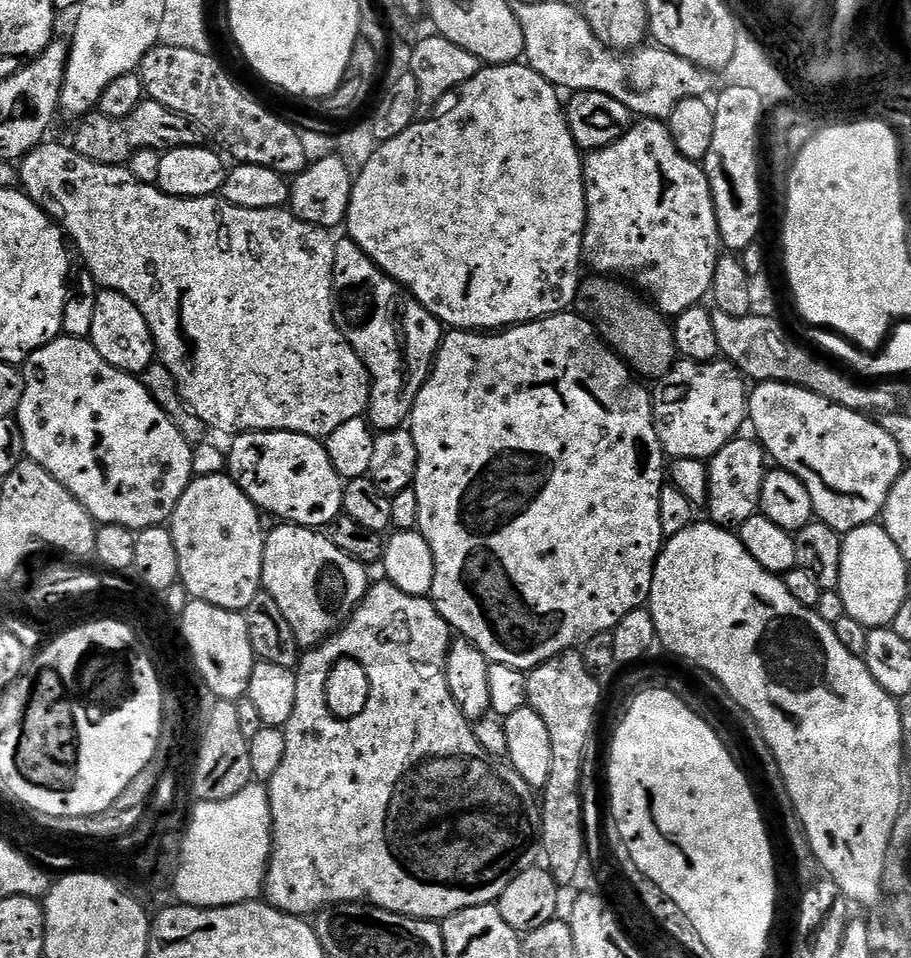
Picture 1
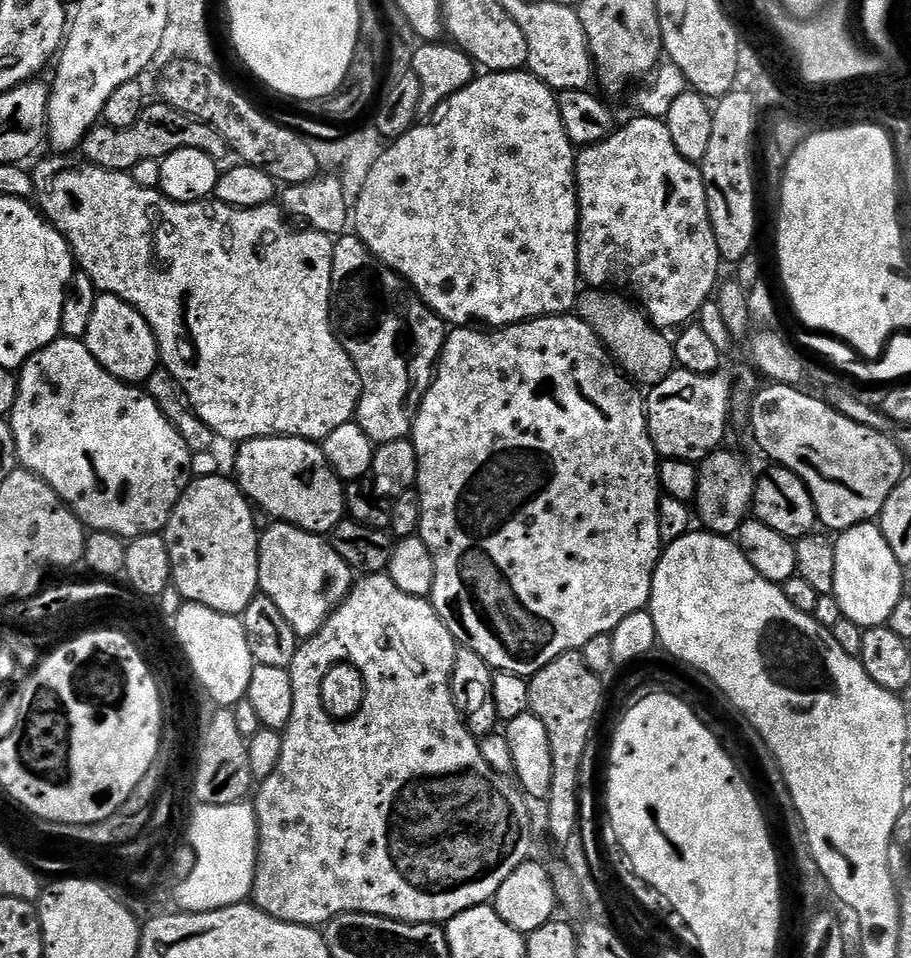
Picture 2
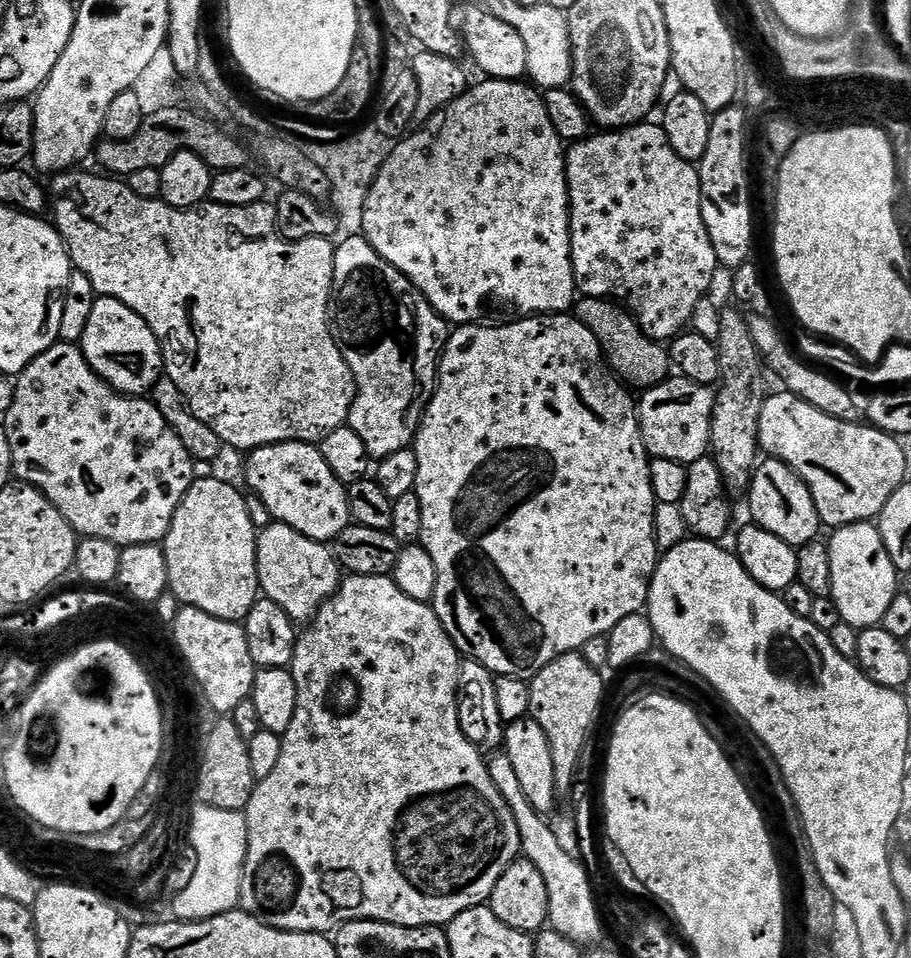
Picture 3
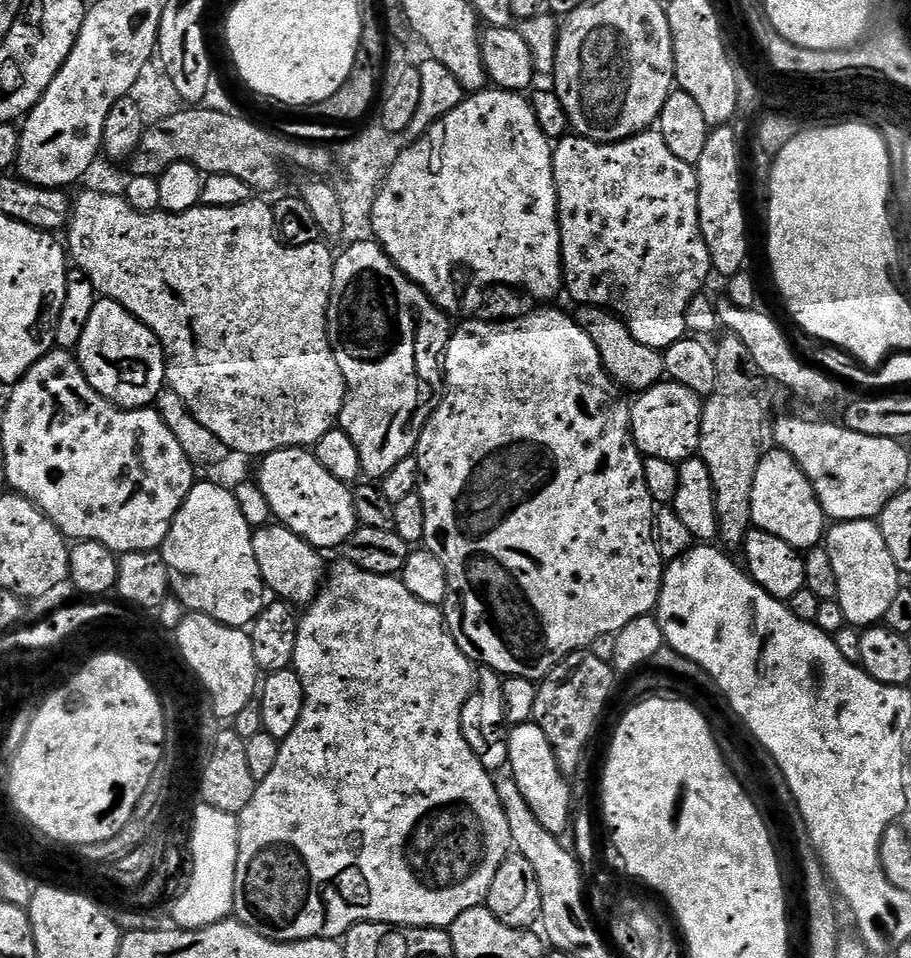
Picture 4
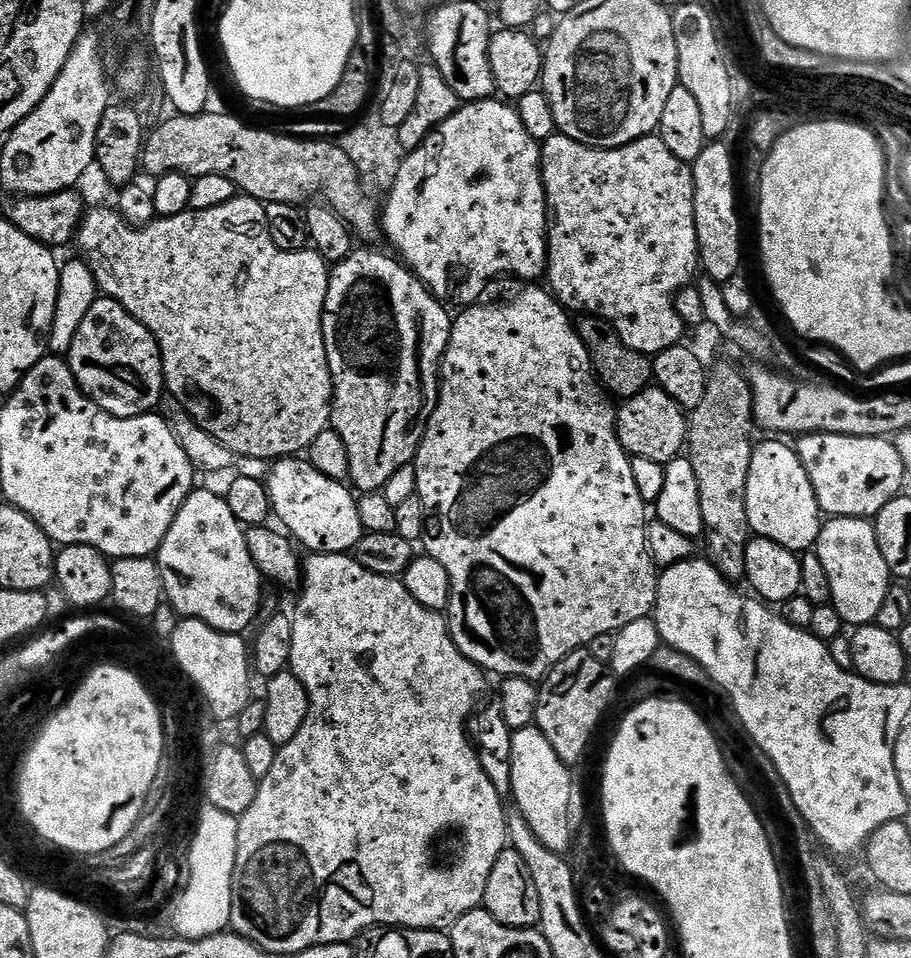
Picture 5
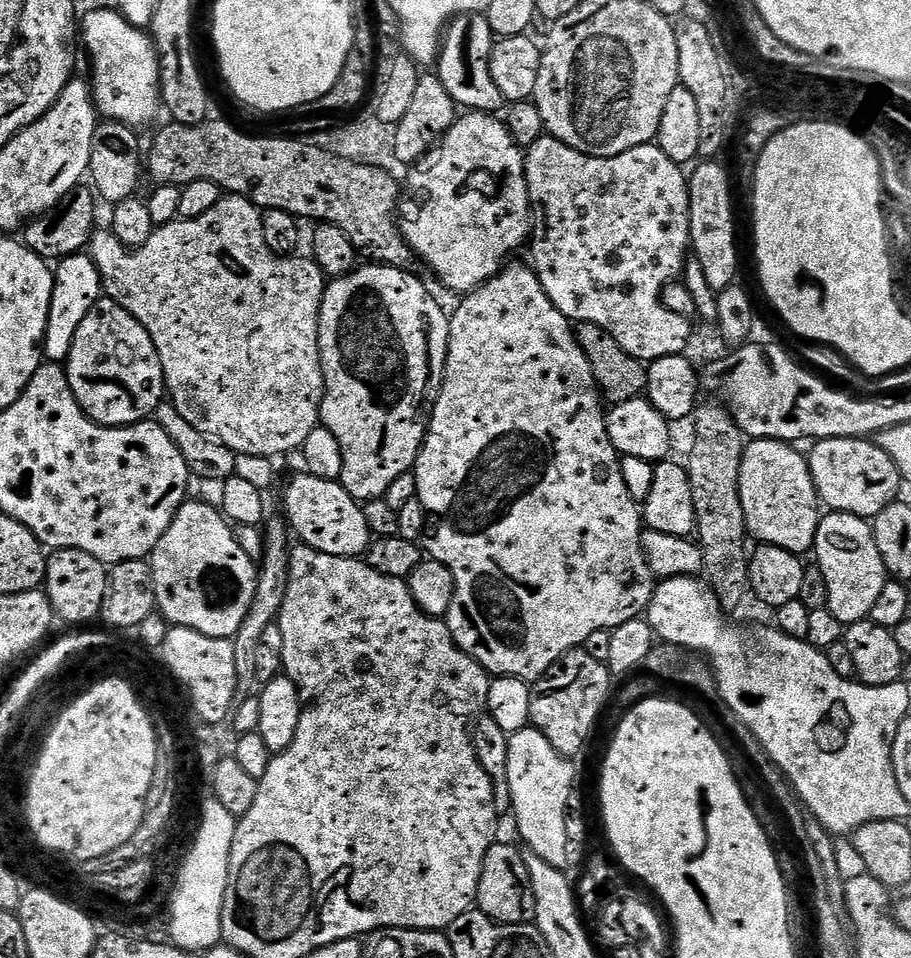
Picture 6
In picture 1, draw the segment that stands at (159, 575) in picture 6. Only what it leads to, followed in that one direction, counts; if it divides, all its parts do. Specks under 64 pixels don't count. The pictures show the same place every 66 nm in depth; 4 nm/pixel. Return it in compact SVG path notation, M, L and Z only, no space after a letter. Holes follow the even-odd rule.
M227 474L197 476L182 494L178 506L172 511L170 527L174 538L174 551L178 554L179 583L184 585L193 600L210 602L222 610L243 612L262 590L262 558L264 557L265 528L260 525L260 509Z

